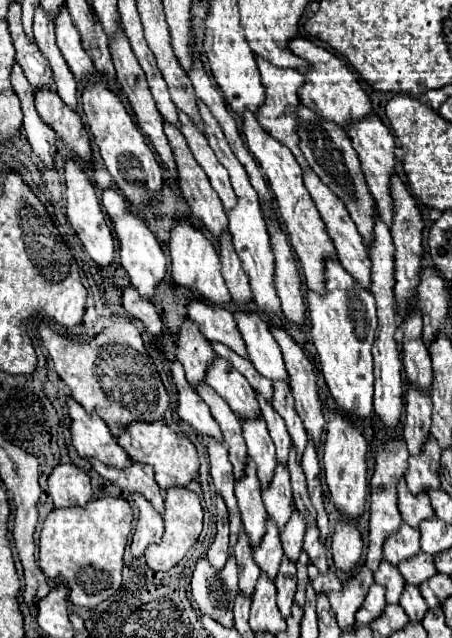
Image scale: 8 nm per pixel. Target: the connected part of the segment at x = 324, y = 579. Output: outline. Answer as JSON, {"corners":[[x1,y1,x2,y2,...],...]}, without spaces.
{"corners":[[311,561,307,565,307,569,309,569,309,577,313,581,313,589,317,593,321,593,321,591,323,593,329,593,329,591,341,589,341,579,337,577,337,573,333,569,329,569,325,575,321,575,321,571,317,571,317,567]]}

